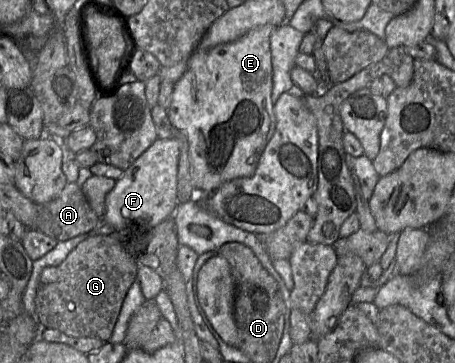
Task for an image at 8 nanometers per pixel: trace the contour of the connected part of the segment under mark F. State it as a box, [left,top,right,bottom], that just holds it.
[102,138,180,231]

